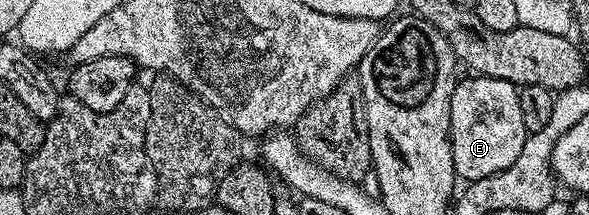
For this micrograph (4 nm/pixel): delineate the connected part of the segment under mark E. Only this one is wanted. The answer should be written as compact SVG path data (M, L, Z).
M477 75L467 76L467 81L459 80L452 91L450 100L450 146L454 160L454 172L463 182L476 179L488 179L488 175L496 175L504 171L504 167L512 167L516 163L520 151L528 136L524 127L524 118L520 116L519 86L508 83L504 79L492 79Z

